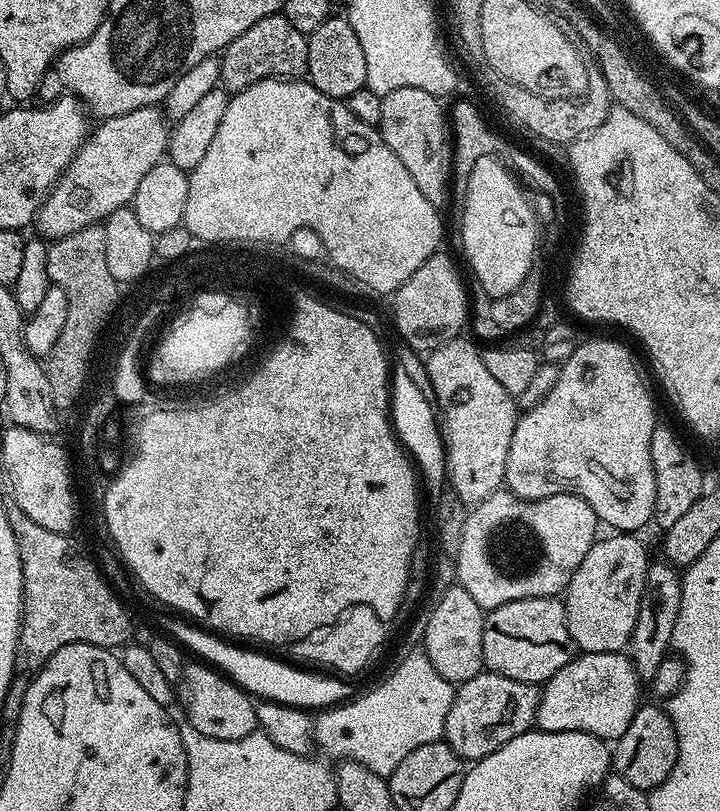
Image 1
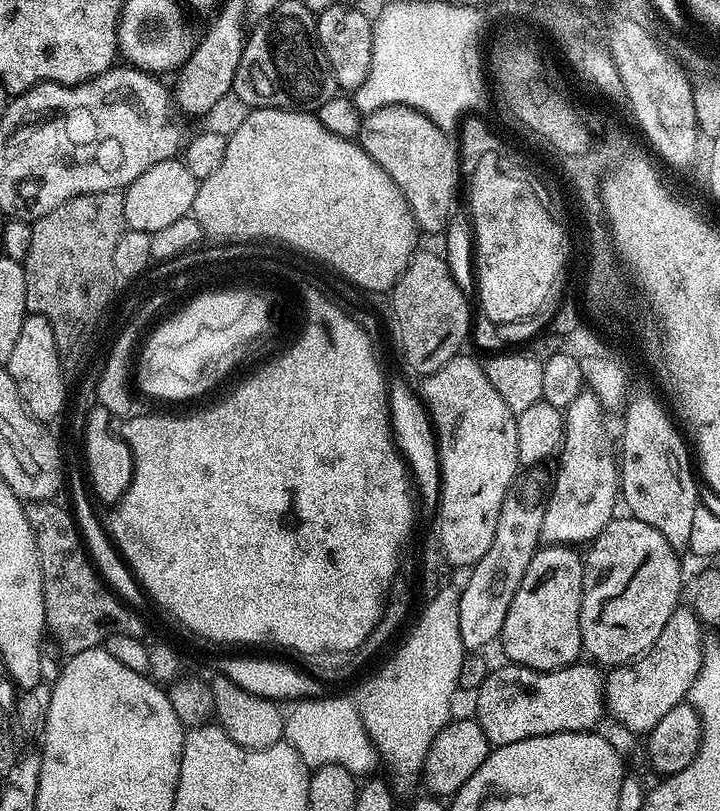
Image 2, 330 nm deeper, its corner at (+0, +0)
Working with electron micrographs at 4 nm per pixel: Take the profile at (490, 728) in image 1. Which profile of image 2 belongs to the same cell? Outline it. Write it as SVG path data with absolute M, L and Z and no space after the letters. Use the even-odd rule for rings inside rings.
M577 662L553 672L539 672L533 668L523 668L520 664L505 663L505 668L493 667L486 682L474 693L476 712L474 719L480 723L489 745L501 748L510 742L522 742L522 738L534 738L559 732L591 732L606 716L605 681L606 676L595 663Z

